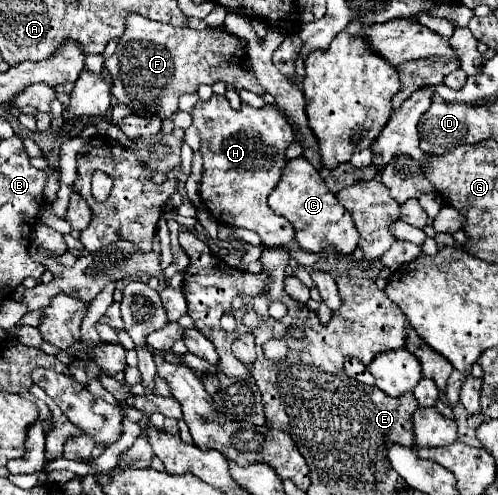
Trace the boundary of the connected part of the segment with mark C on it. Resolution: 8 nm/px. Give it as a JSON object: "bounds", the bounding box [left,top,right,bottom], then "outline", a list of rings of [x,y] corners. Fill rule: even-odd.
{"bounds":[268,156,360,254],"outline":[[[304,156],[286,162],[278,186],[268,196],[268,204],[276,214],[282,214],[294,224],[296,242],[306,252],[318,254],[326,246],[334,246],[340,254],[350,254],[358,248],[360,236],[354,226],[354,220],[350,218],[350,212],[338,202],[336,194],[330,192],[324,178],[310,162],[306,162]]]}

